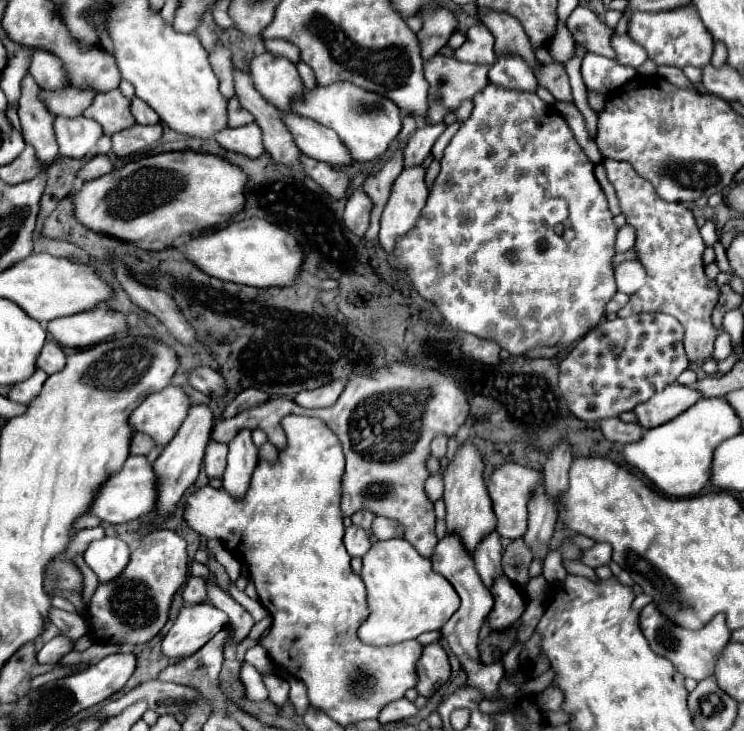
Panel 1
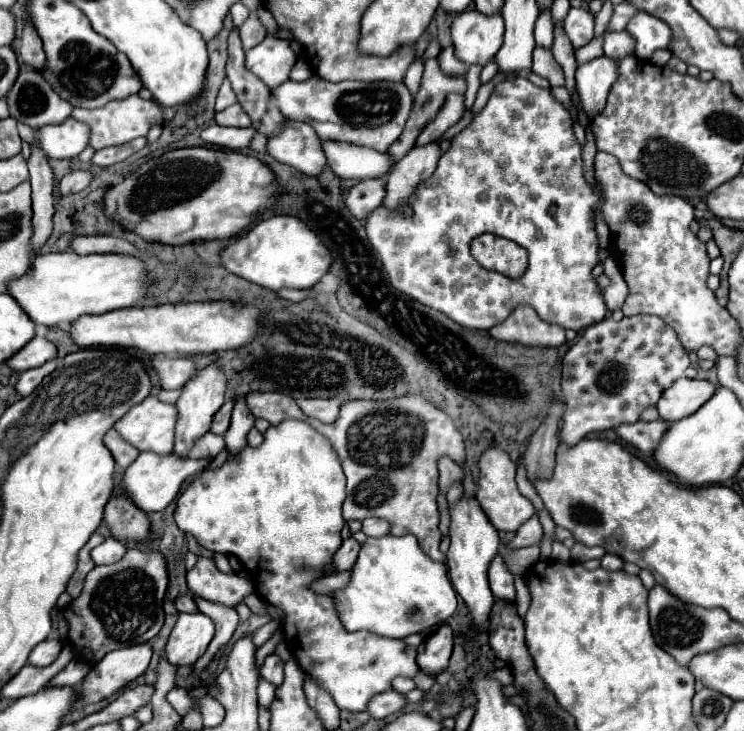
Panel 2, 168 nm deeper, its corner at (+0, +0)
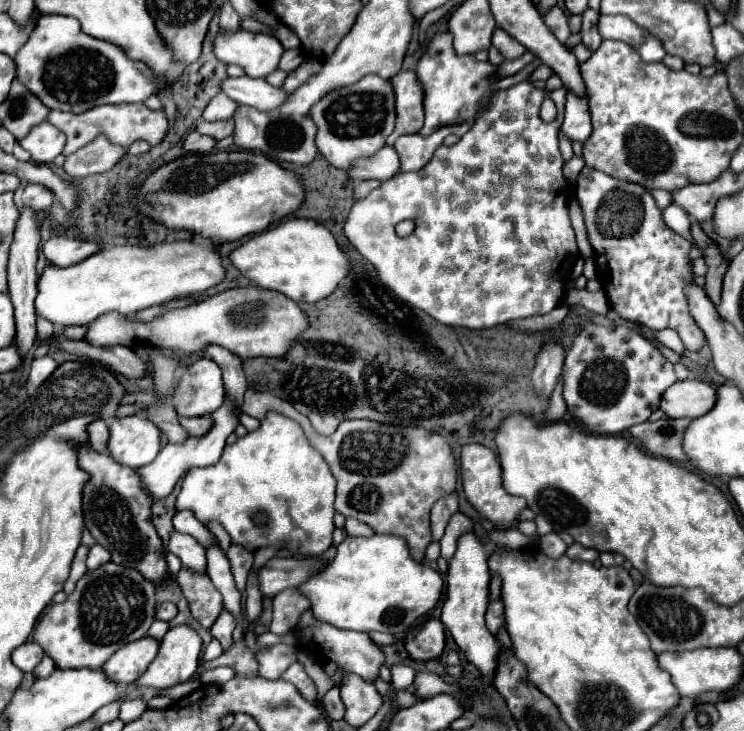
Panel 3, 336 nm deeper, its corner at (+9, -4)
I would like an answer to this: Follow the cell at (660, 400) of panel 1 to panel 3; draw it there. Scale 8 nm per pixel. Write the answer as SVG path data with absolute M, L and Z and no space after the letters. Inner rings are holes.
M687 379L687 381L675 381L661 399L661 409L673 417L701 417L713 409L717 401L717 389L711 383L699 381L699 379Z

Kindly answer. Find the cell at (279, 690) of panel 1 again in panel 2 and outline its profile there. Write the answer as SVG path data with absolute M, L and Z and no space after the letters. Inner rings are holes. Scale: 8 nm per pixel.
M268 655L260 667L260 677L268 683L272 683L274 687L282 685L282 679L284 679L284 671L282 671L282 661L278 655Z

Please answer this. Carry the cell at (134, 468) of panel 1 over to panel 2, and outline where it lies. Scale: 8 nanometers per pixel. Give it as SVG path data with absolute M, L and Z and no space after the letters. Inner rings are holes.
M140 453L138 459L124 471L124 479L120 483L120 489L124 493L128 493L132 497L132 501L136 503L138 509L142 509L144 513L156 513L156 511L164 511L174 497L178 495L182 483L186 481L186 477L192 477L196 473L200 473L204 467L208 465L208 461L196 461L196 459L180 459L174 453L170 455L156 455L156 453Z

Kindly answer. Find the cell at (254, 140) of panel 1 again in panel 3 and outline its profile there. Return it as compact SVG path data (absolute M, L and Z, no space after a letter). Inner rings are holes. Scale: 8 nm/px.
M191 131L185 141L183 141L183 149L187 153L209 153L215 149L215 139L213 137L205 137L205 135L199 135L197 131Z

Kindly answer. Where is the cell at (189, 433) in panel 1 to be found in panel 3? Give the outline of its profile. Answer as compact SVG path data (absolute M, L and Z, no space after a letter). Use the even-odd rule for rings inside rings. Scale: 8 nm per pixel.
M199 357L191 367L187 367L173 395L175 411L185 417L213 413L223 401L225 387L221 367L209 357Z

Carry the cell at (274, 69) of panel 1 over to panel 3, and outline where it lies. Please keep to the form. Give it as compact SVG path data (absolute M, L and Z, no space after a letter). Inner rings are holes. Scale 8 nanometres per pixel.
M245 29L219 31L213 41L215 57L225 65L241 65L249 77L265 77L273 73L283 51L285 49L277 37Z

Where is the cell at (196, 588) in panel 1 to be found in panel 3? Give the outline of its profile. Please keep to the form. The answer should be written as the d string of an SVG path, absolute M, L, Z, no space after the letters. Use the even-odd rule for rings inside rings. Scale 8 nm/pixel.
M159 603L157 605L157 619L161 621L171 621L177 615L177 607L173 603Z

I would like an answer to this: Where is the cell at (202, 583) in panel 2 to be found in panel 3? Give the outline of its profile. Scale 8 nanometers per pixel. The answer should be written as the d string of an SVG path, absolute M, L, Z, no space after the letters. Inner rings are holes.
M171 531L169 535L169 547L171 553L175 553L181 563L189 569L195 571L205 571L205 549L197 543L195 537L187 535L187 533L179 533L179 531Z

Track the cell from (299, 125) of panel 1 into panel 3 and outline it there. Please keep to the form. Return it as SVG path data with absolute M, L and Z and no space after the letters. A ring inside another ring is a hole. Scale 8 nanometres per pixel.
M385 145L373 157L357 161L357 165L353 165L353 169L349 171L349 177L351 179L377 179L377 181L385 181L385 179L391 179L393 175L397 175L399 167L401 167L401 163L399 163L395 147L387 147Z

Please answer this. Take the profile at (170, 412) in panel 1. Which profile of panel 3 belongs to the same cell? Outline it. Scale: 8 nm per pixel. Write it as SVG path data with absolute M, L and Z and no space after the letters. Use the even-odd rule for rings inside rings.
M139 413L121 419L113 417L109 421L107 451L117 463L139 469L157 457L161 449L159 435L159 429Z

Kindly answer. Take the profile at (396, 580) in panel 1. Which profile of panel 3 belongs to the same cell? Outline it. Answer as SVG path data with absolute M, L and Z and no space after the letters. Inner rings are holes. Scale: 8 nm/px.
M375 533L371 537L345 537L323 571L309 577L297 591L311 601L311 611L319 621L339 629L383 631L403 637L417 619L437 605L443 577L413 561L403 537Z

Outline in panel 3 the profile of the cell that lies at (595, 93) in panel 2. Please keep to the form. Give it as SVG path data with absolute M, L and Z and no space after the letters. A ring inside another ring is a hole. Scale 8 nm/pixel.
M567 93L567 105L565 105L565 121L561 125L561 133L571 141L585 143L591 137L591 115L587 99L579 99L571 93Z

